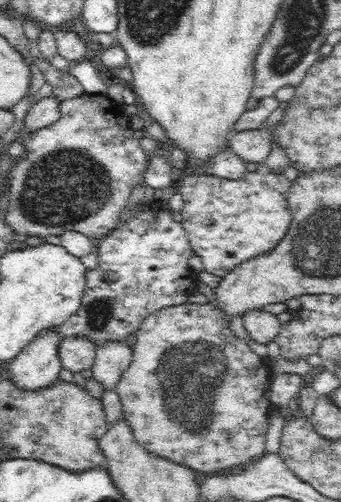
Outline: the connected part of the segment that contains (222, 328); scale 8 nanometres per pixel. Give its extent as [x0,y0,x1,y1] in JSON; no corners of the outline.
[114,302,271,472]

